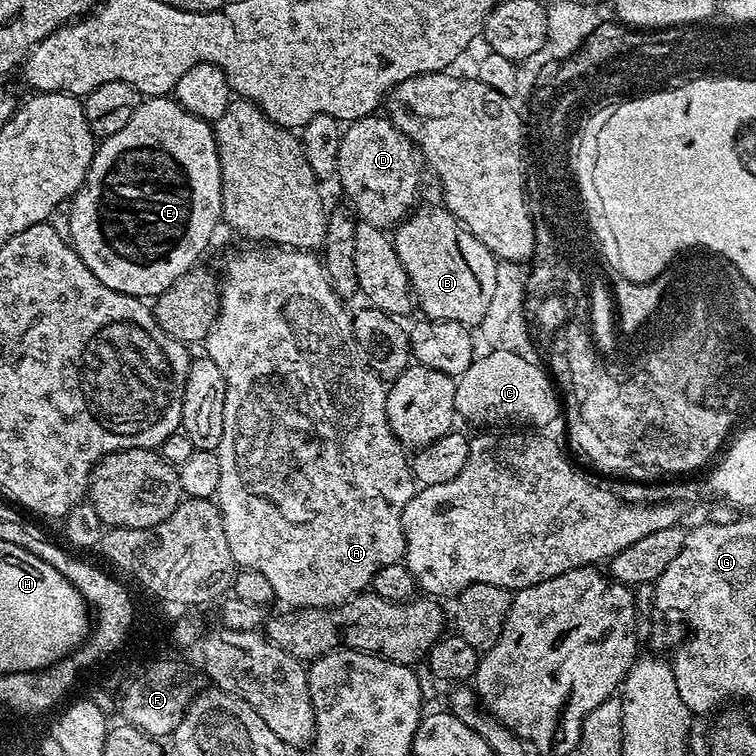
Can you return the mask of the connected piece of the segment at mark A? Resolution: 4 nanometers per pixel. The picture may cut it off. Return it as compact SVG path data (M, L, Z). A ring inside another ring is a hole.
M248 246L252 248L244 248L241 252L236 252L224 264L224 276L219 281L220 286L220 313L216 315L214 326L208 332L208 339L203 341L203 351L214 362L214 366L218 366L218 370L222 370L222 378L226 386L226 402L222 410L222 442L216 447L215 454L218 458L218 466L222 466L222 474L218 478L218 490L215 494L215 501L220 508L222 514L222 526L226 530L226 542L230 542L230 554L232 561L235 562L241 569L249 568L250 570L258 570L258 574L264 575L270 586L274 586L274 594L279 603L284 603L292 610L301 608L337 608L338 605L344 604L348 600L353 600L355 596L359 596L362 592L369 591L370 585L374 577L380 570L391 564L399 564L404 559L404 527L402 526L402 512L406 510L406 504L410 502L410 498L418 491L418 485L412 478L412 465L409 457L406 455L406 449L400 440L390 430L390 422L386 418L386 398L388 397L388 388L385 381L381 380L379 374L374 371L366 362L366 358L362 354L362 350L358 346L358 342L354 338L354 330L352 329L352 316L350 312L344 309L345 301L336 295L336 291L332 289L332 284L328 280L328 275L324 272L324 265L319 255L313 254L308 250L298 248L286 248L283 246Z

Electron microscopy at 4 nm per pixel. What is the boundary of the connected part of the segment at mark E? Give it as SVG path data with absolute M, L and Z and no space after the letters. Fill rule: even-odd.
M174 98L141 99L130 122L118 134L105 136L97 143L84 184L70 203L70 243L78 258L90 266L90 274L102 286L122 294L161 296L182 274L197 267L196 259L207 250L216 227L222 224L222 170L213 125L190 114Z

